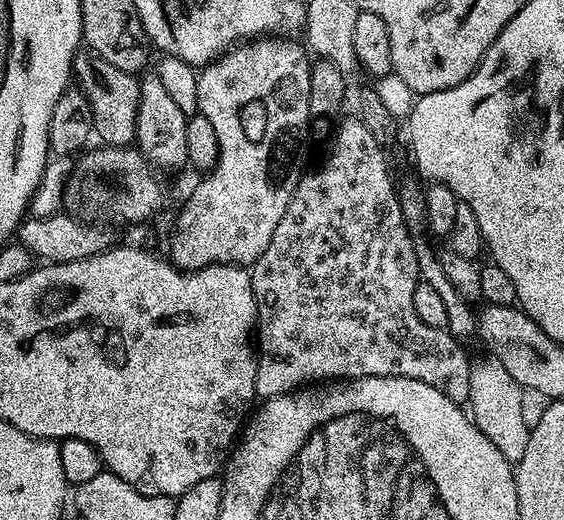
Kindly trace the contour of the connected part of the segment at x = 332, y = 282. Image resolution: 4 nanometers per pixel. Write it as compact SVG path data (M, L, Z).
M341 119L340 129L332 140L332 149L324 160L320 172L301 175L296 183L294 194L286 206L286 214L278 222L274 234L270 238L270 246L262 250L262 258L258 258L251 265L252 289L256 303L256 322L258 325L258 355L256 358L256 394L264 400L272 400L287 392L295 392L305 386L315 385L317 382L343 382L358 380L362 376L397 376L410 378L418 382L426 382L426 386L434 386L446 398L454 403L463 405L470 394L470 370L472 364L464 353L459 339L453 336L447 328L426 326L418 313L414 311L414 286L421 283L418 270L418 258L414 258L412 238L404 221L400 209L398 188L392 185L392 176L388 173L388 160L384 157L381 141L364 125L360 119Z

